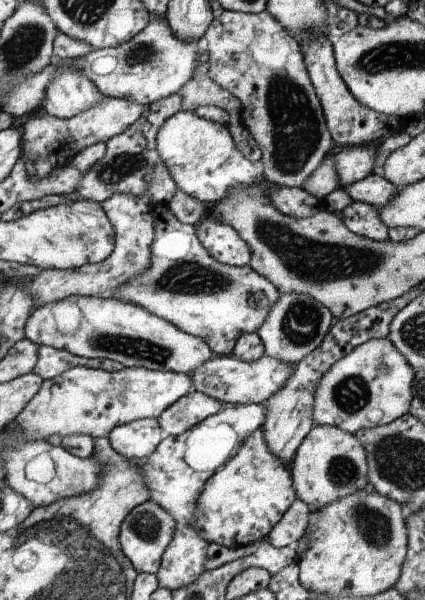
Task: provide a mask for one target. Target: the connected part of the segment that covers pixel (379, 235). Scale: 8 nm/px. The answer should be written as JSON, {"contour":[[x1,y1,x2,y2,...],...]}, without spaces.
{"contour":[[352,201,339,212,342,221,355,233,373,240,390,240,388,226,381,220,379,207,367,202]]}

